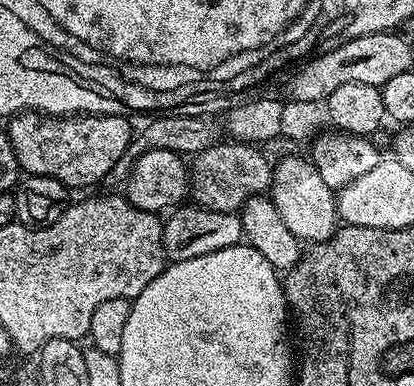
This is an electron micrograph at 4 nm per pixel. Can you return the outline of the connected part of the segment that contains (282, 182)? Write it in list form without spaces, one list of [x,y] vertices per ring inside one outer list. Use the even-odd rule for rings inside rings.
[[[282,158],[272,166],[274,175],[270,181],[269,198],[276,204],[276,212],[288,224],[288,229],[303,243],[327,242],[340,225],[335,191],[324,184],[313,161],[306,158]]]

